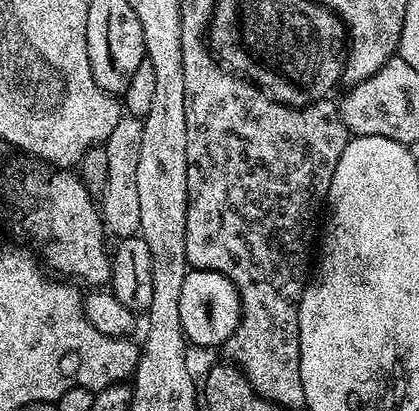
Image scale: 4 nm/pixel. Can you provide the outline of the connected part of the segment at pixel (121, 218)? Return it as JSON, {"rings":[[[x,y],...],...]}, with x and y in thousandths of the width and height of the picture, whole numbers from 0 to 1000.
{"rings":[[[313,280],[289,282],[282,309],[263,319],[246,358],[253,367],[253,426],[258,443],[248,448],[248,467],[234,489],[241,528],[260,569],[270,579],[320,577],[334,564],[339,521],[329,506],[329,455],[320,445],[329,426],[329,375],[339,370],[341,292]]]}

